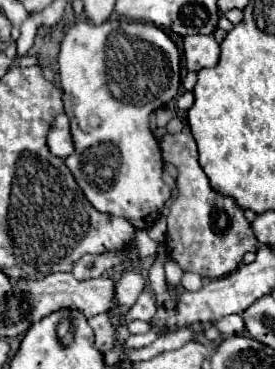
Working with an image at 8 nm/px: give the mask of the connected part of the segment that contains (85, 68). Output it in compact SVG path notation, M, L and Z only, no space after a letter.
M79 21L65 33L61 43L59 79L63 93L69 95L79 131L95 137L85 147L75 145L65 165L97 211L125 217L137 229L149 229L171 197L163 181L161 147L151 133L149 115L177 95L177 45L161 27L151 23L105 21L97 27L89 21Z

